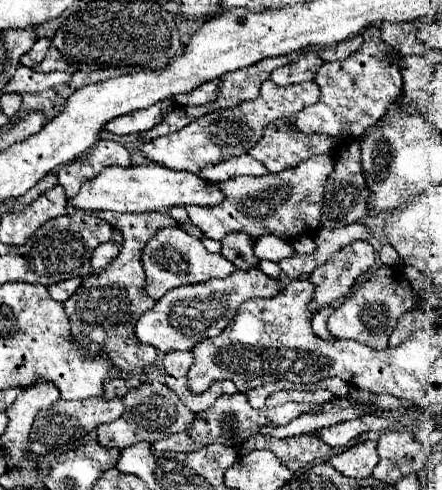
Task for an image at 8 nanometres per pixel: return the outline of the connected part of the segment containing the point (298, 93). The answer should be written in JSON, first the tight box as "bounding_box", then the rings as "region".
{"bounding_box":[140,79,320,173],"region":[[[268,79],[264,81],[258,99],[244,101],[240,103],[240,107],[234,107],[234,109],[220,109],[220,111],[216,109],[204,117],[198,117],[198,121],[188,123],[186,127],[182,127],[176,133],[156,137],[148,143],[142,143],[140,151],[150,161],[160,163],[168,169],[198,173],[204,165],[220,163],[220,161],[226,161],[228,157],[248,153],[248,149],[262,137],[262,129],[276,119],[284,119],[288,125],[296,127],[296,115],[304,107],[314,105],[316,101],[320,101],[320,89],[314,81],[304,81],[298,85],[282,87]]]}

